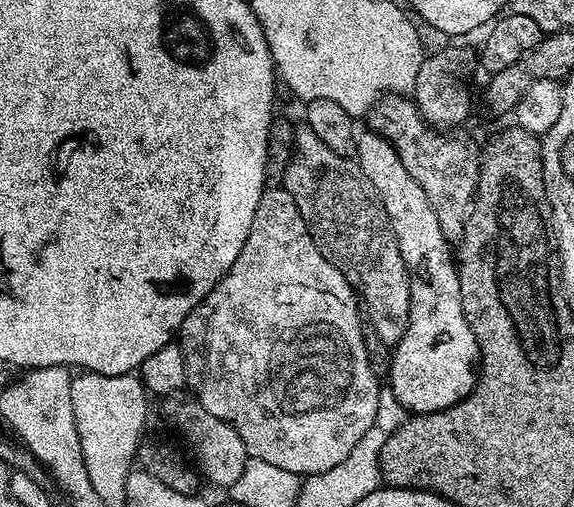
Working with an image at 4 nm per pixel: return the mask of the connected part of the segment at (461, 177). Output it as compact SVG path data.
M387 93L370 108L368 112L369 130L384 137L396 149L404 169L412 173L416 185L424 189L424 197L428 197L428 205L432 205L432 213L436 213L436 221L440 221L440 229L444 237L451 241L462 238L462 226L470 216L470 209L474 206L474 195L478 192L478 165L480 162L479 148L474 148L466 139L457 139L454 133L443 133L441 130L429 126L420 109L414 104L413 98L402 93Z

